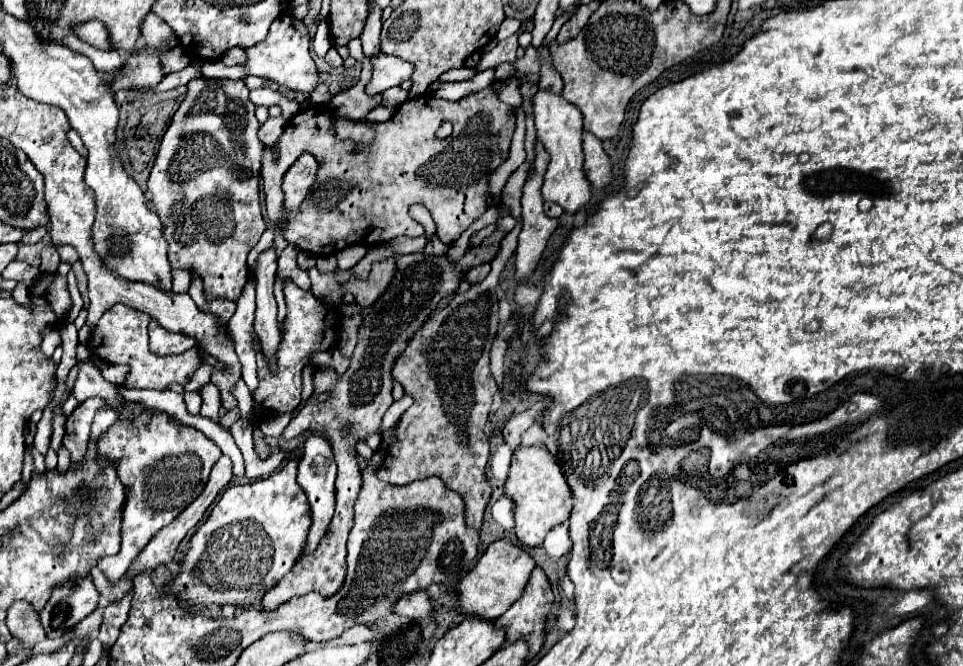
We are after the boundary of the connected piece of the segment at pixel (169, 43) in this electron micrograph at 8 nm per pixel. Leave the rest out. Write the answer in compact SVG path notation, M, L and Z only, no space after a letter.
M153 11L143 19L140 29L140 41L149 45L149 47L157 47L157 49L165 49L167 47L167 49L173 49L173 47L179 45L177 35L173 33L173 29L159 15L155 15Z

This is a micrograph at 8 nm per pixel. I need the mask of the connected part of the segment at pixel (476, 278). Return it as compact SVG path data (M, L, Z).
M489 263L474 267L468 272L467 281L471 286L475 285L485 279L490 271L491 266Z

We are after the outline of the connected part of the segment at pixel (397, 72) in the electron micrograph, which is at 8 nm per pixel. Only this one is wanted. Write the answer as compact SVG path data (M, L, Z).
M385 53L371 55L371 65L373 65L373 75L365 87L365 93L369 93L369 95L385 91L389 87L395 87L401 81L409 79L409 75L413 73L411 63L405 63L403 59L385 55Z

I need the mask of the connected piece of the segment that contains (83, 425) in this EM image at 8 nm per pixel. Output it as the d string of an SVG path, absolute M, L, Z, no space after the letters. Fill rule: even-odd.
M91 397L83 401L69 417L67 417L67 431L63 437L63 445L71 453L71 465L77 467L85 461L87 445L91 439L91 423L99 409L113 409L105 399Z

